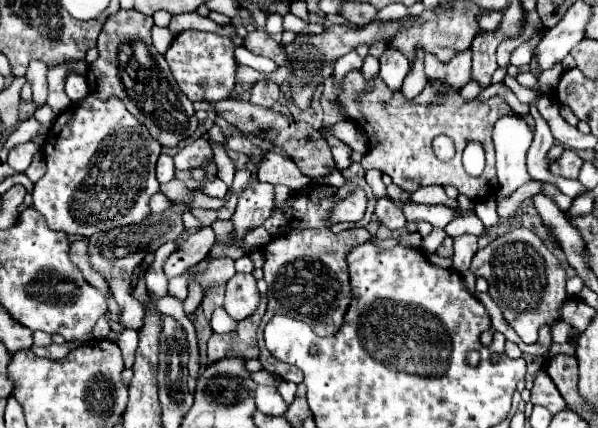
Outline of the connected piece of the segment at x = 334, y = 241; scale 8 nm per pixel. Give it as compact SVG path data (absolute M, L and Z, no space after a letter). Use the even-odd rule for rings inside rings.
M348 228L340 234L330 230L298 230L296 234L284 234L284 238L272 240L264 250L264 280L268 282L268 310L260 322L260 362L264 370L280 376L282 380L290 380L300 384L302 374L290 364L284 364L270 356L262 340L262 328L266 322L276 316L284 314L290 318L298 318L306 322L318 336L332 336L342 326L344 312L350 304L350 282L348 282L348 252L370 240L370 234L364 228Z

